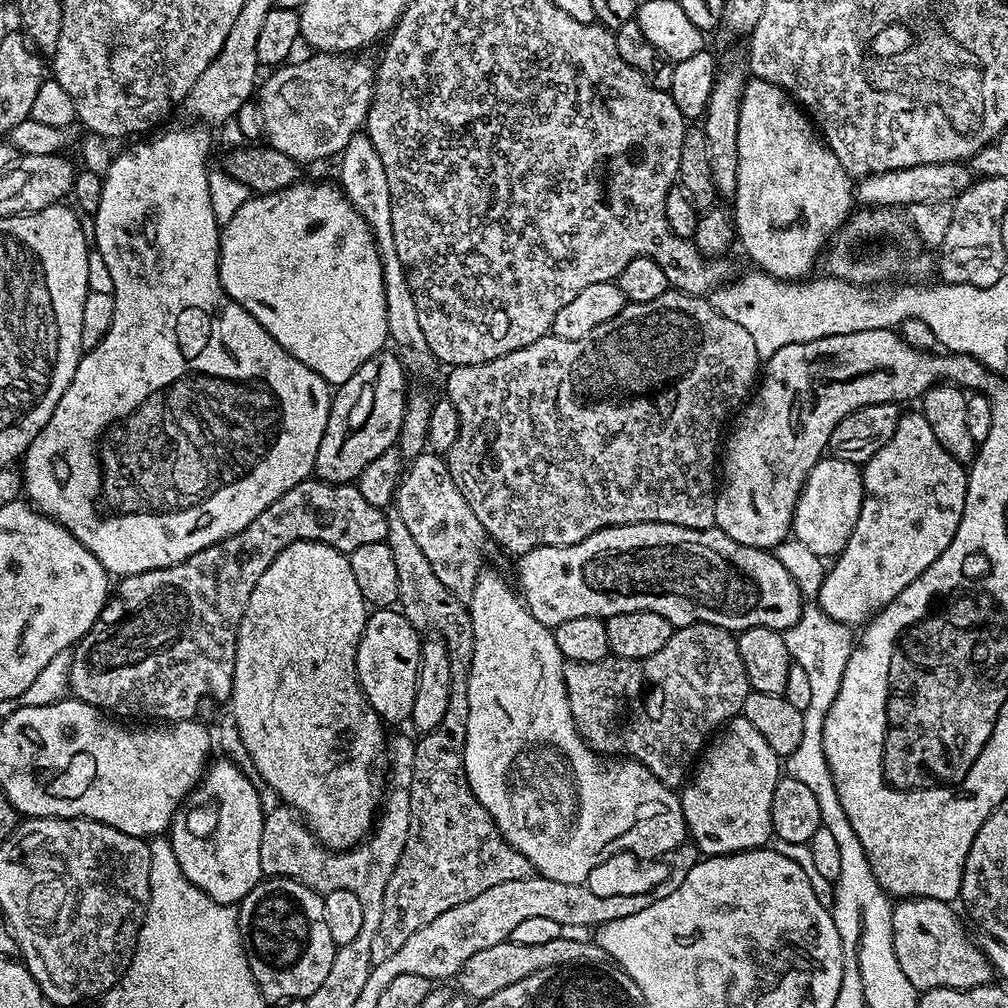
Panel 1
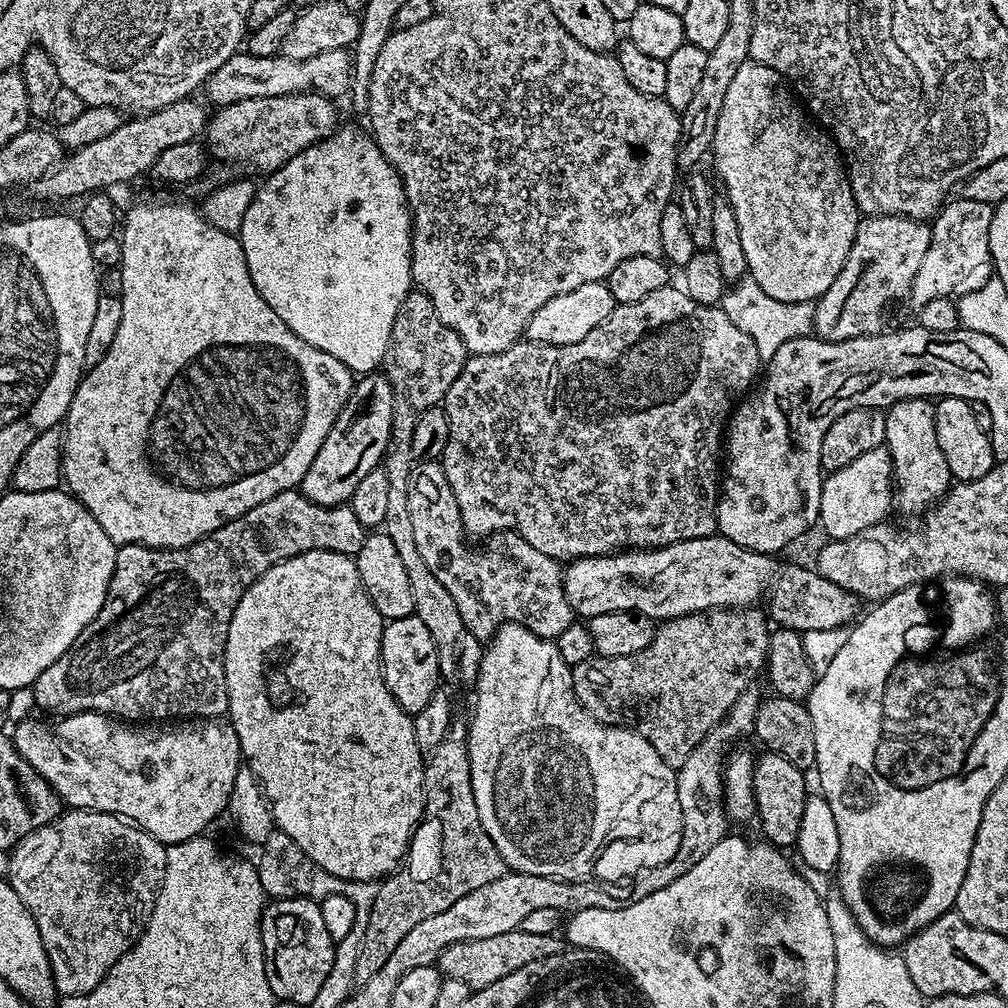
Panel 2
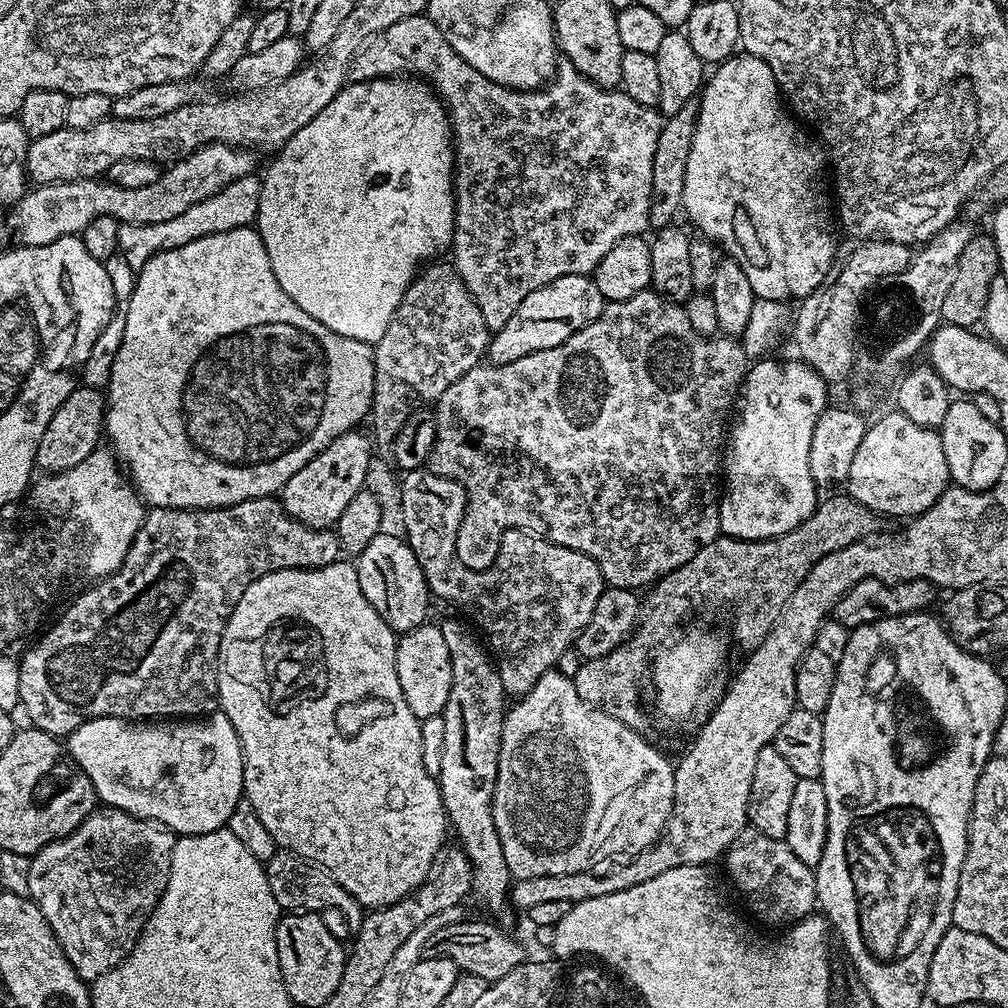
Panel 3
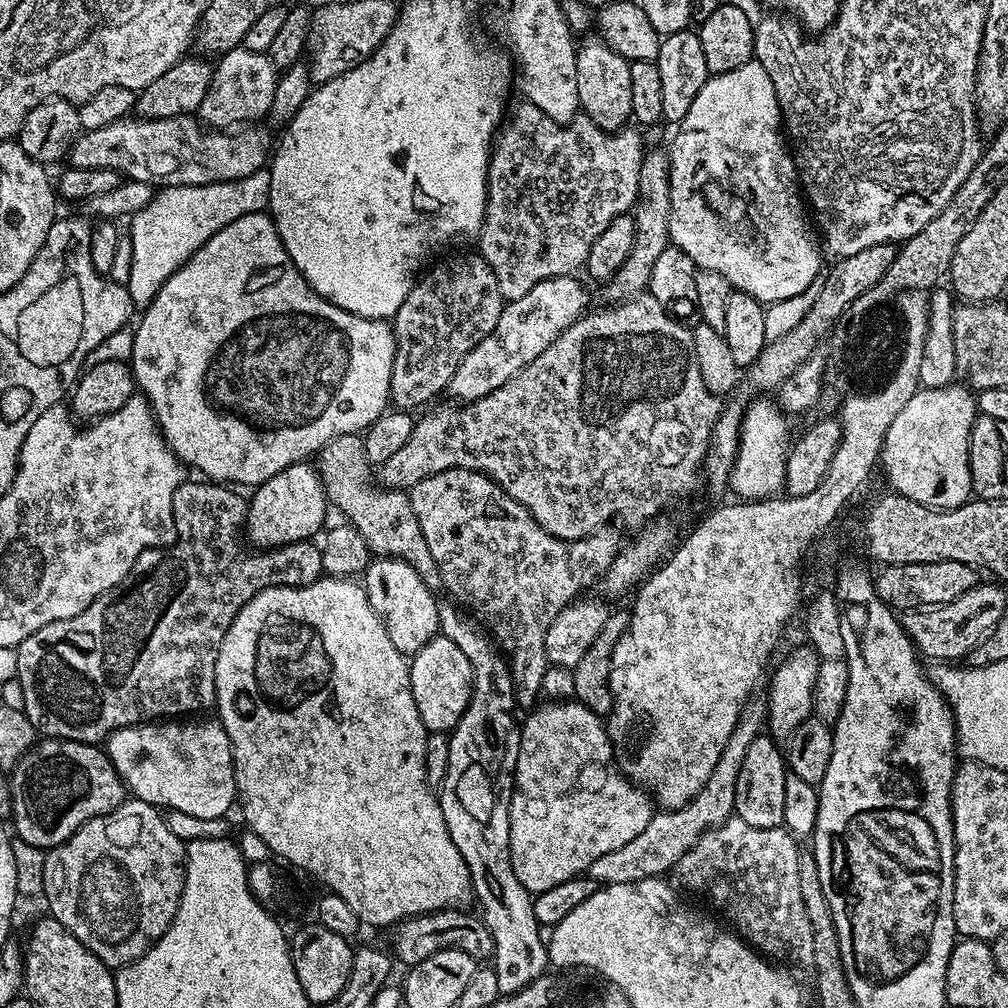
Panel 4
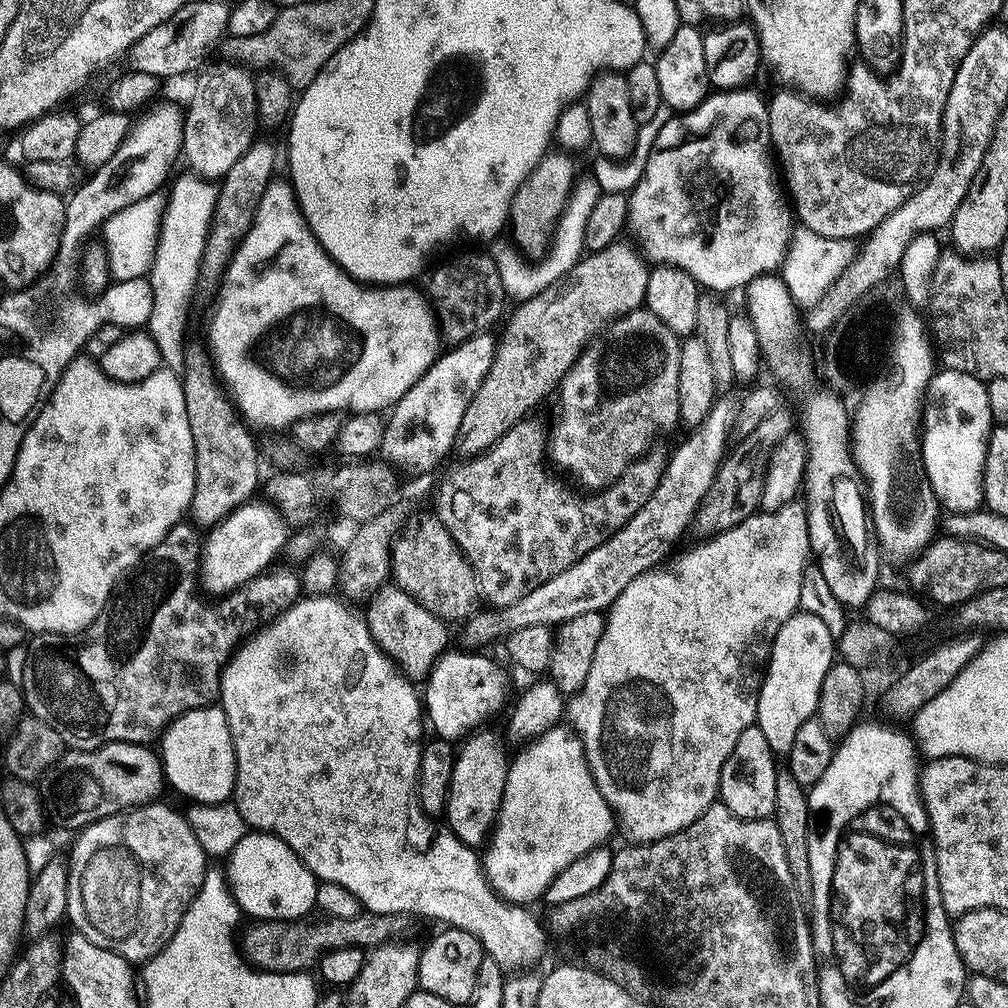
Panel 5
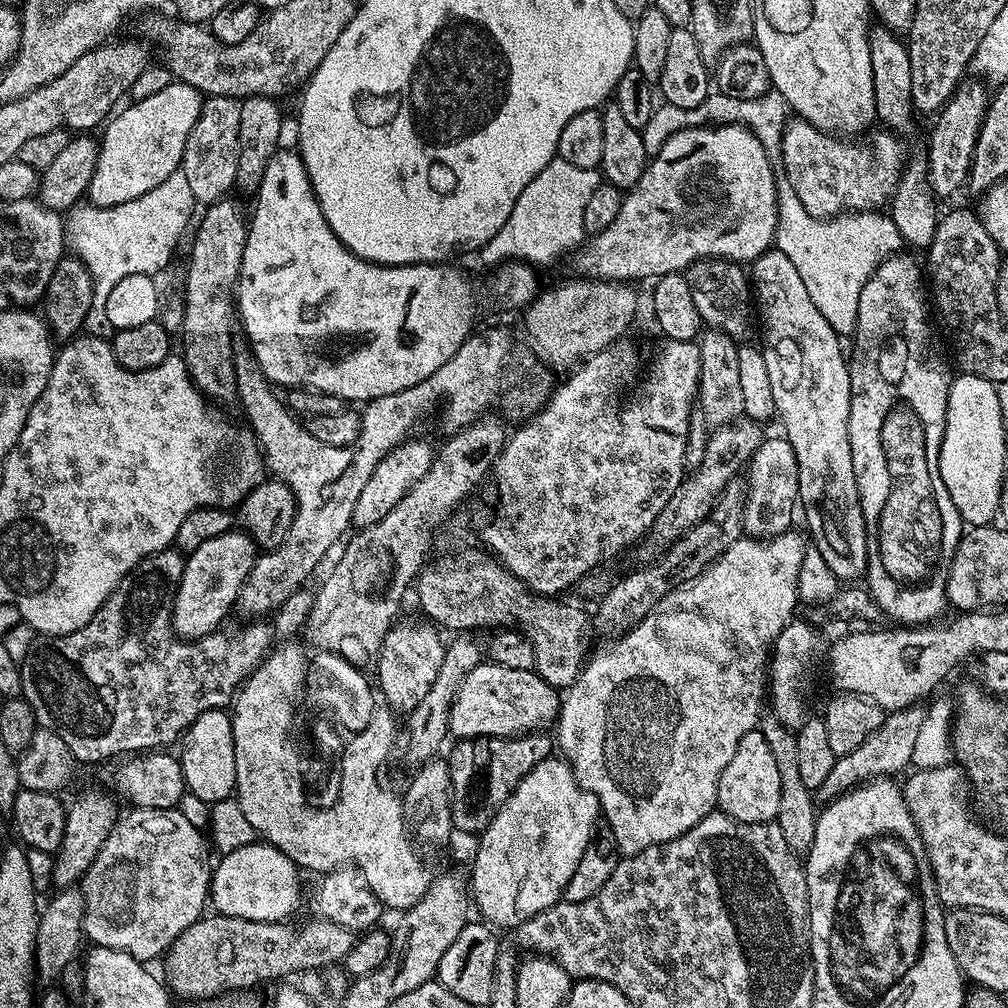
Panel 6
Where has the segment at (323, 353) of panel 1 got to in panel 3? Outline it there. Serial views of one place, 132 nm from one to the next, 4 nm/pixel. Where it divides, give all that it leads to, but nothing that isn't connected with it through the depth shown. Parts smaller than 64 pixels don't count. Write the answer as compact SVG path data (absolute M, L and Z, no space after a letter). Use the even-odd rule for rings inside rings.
M381 78L357 84L345 83L334 102L330 102L330 106L326 106L318 118L310 118L310 122L306 122L306 126L302 126L294 138L287 140L271 160L272 165L265 170L260 180L258 214L254 227L266 246L266 254L270 254L270 266L274 266L274 278L278 278L278 286L282 286L282 290L286 290L286 294L290 294L290 298L294 298L294 302L298 302L298 306L310 314L310 318L322 322L322 326L334 330L334 334L342 334L342 338L354 338L363 344L376 345L382 334L386 334L386 326L390 326L394 310L398 310L406 290L416 279L422 265L431 261L431 256L439 248L447 249L452 242L456 212L453 145L450 143L450 121L444 101L436 95L431 84L416 78Z

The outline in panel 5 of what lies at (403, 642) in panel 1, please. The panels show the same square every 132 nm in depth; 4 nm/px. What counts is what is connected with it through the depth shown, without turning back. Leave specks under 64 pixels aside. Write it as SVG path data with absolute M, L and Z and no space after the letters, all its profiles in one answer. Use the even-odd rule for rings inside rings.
M445 650L433 663L423 685L425 688L422 688L422 708L427 723L429 720L436 731L435 735L439 739L456 742L479 729L484 718L499 706L504 680L488 657L475 656L472 652L452 651Z

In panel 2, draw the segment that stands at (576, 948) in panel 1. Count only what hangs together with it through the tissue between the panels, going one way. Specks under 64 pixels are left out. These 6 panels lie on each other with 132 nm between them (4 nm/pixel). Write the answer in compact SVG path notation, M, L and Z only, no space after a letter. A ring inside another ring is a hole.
M517 930L494 934L494 938L478 938L451 944L442 950L438 967L447 979L466 982L468 988L475 990L494 986L498 978L506 978L506 974L511 974L530 962L551 961L551 956L558 955L563 948L566 948L566 944L559 935L526 934Z

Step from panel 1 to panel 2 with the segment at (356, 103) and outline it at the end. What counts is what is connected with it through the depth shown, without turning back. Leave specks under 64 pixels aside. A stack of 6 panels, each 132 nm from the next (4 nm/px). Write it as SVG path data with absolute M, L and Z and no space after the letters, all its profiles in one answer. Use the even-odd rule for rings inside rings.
M319 93L243 99L217 109L208 121L204 138L215 161L244 168L249 166L259 174L267 174L280 169L295 154L336 130L338 121L333 104L329 97Z

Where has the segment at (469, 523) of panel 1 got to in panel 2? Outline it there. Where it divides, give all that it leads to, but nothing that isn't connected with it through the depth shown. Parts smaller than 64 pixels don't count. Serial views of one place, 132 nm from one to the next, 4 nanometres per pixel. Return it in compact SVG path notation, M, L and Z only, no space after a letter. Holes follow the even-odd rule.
M435 460L417 463L408 481L414 542L426 566L430 566L430 574L454 598L467 635L487 642L500 625L510 623L555 641L566 626L573 624L574 613L564 593L564 574L557 560L534 550L526 538L509 531L493 532L477 552L471 552L464 545L466 525L443 467Z

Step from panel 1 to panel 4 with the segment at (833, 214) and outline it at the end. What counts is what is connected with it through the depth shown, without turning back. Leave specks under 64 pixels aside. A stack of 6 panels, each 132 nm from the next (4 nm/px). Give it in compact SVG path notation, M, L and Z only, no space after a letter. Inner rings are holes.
M754 58L746 66L738 66L738 70L709 75L706 86L698 90L698 98L694 98L690 105L690 114L680 121L678 131L680 133L673 138L672 145L666 148L672 203L668 219L671 247L690 254L697 269L705 268L714 270L714 274L722 274L735 291L750 294L765 306L794 298L813 287L821 275L822 244L819 239L812 240L813 229L806 215L806 200L796 170L797 161L782 131L780 107L770 74L766 74ZM692 204L708 206L706 212L700 212L704 214L700 218L708 218L706 222L686 218L686 205L690 208Z

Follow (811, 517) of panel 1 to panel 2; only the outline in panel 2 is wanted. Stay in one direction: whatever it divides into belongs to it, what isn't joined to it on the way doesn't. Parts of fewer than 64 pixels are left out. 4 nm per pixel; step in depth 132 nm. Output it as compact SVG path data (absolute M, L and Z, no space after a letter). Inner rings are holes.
M881 446L866 450L866 454L862 454L862 458L854 458L850 466L842 466L842 470L825 475L818 524L824 527L825 537L841 540L881 523L891 508L894 508L892 455L887 447Z

